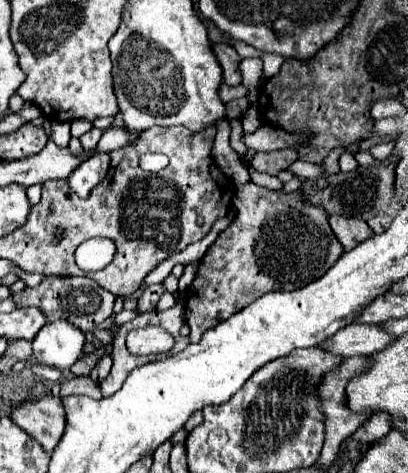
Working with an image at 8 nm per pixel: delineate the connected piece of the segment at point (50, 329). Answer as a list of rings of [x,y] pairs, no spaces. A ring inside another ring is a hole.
[[[50,322],[32,340],[34,358],[42,366],[70,368],[80,358],[84,342],[84,334],[72,324]]]

